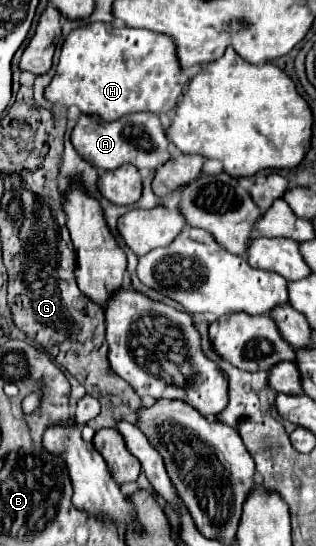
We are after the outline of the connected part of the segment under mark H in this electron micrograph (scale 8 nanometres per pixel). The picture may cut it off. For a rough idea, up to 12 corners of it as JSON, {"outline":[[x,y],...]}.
{"outline":[[88,23],[46,87],[116,121],[168,113],[188,83],[172,37]]}

